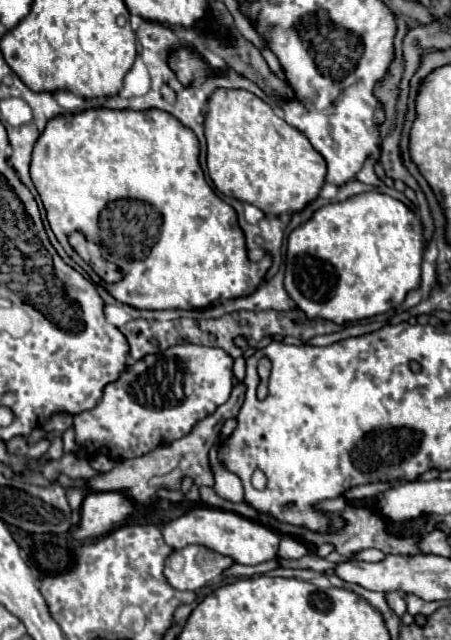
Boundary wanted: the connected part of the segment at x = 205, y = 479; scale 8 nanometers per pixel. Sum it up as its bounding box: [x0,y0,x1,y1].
[89,383,245,503]

